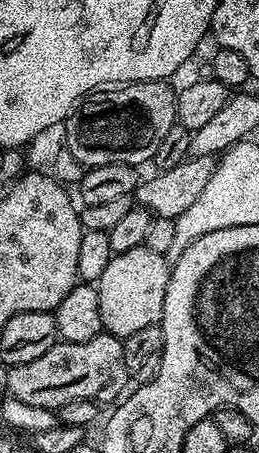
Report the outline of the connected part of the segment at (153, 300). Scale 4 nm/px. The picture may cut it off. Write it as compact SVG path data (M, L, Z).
M144 246L114 254L111 262L107 262L107 270L103 270L101 279L95 284L102 329L110 336L124 338L138 330L160 325L170 271L170 261L162 253Z

